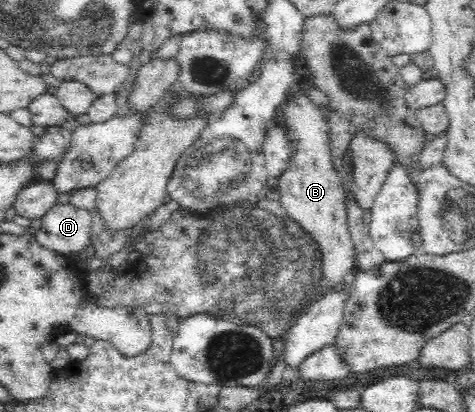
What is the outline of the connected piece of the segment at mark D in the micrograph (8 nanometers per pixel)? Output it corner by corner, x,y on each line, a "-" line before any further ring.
71,203
54,204
41,220
42,227
36,231
35,241
43,249
70,257
80,255
86,247
91,245
94,217
93,213
88,212
88,210
76,207

